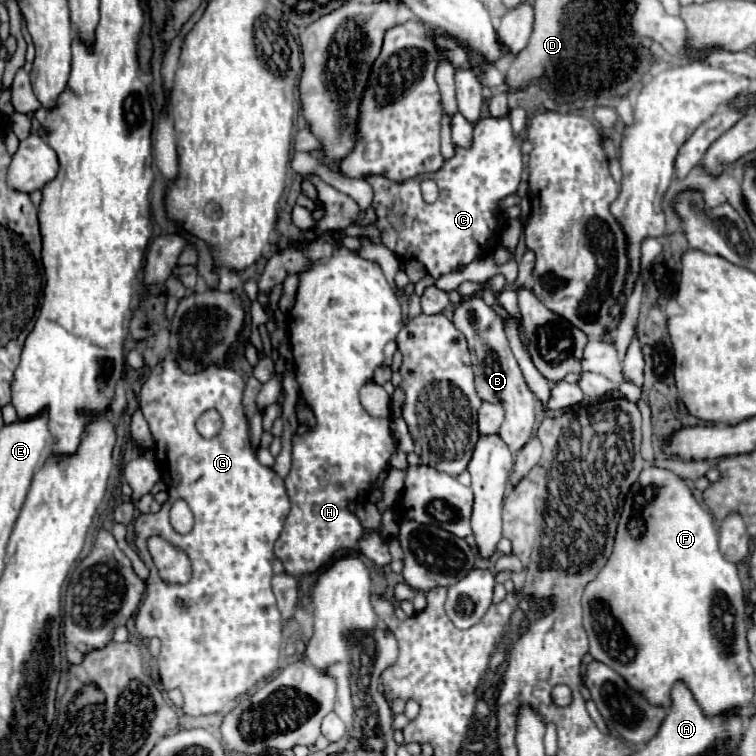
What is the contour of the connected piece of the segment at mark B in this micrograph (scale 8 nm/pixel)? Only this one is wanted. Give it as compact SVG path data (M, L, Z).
M473 296L473 298L463 300L461 304L455 306L453 324L467 338L479 398L485 400L485 402L501 402L501 406L505 410L505 420L501 424L499 438L515 454L527 444L527 440L533 434L537 396L529 390L529 386L523 380L521 368L517 366L517 360L515 360L513 352L511 352L511 346L509 346L509 340L503 332L503 320L493 312L491 306L487 306L483 302L483 298Z

